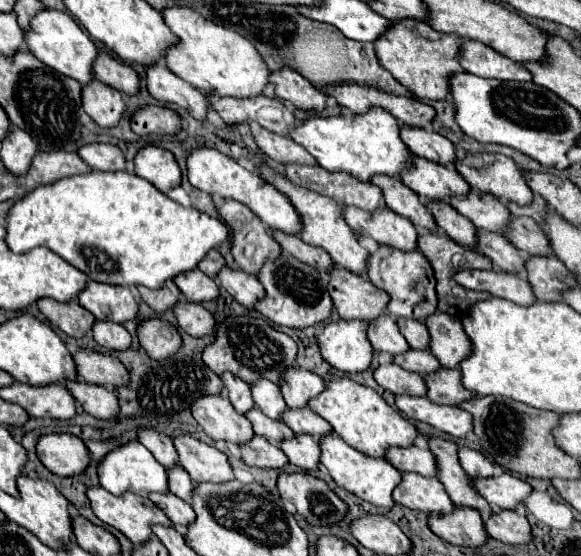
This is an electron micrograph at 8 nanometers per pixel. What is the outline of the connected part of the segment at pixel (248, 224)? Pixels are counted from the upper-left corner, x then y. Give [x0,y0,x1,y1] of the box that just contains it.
[218,200,282,276]

